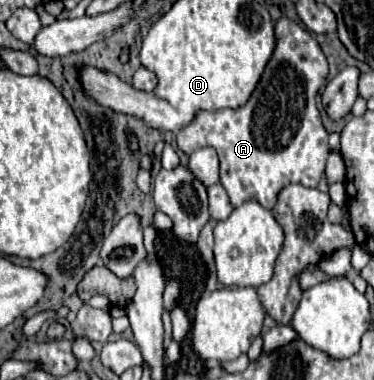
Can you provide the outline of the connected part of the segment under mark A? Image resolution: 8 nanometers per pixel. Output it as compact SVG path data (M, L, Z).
M281 17L275 25L277 47L271 61L265 67L265 73L255 87L251 99L239 109L221 109L221 111L199 111L191 125L177 133L177 147L191 155L191 149L213 147L221 161L221 185L225 187L231 205L243 205L245 201L257 201L261 207L271 209L277 201L277 193L289 185L299 183L303 187L317 187L321 175L325 173L325 163L329 155L327 131L323 129L315 97L327 81L327 59L317 45L317 41L295 21Z

